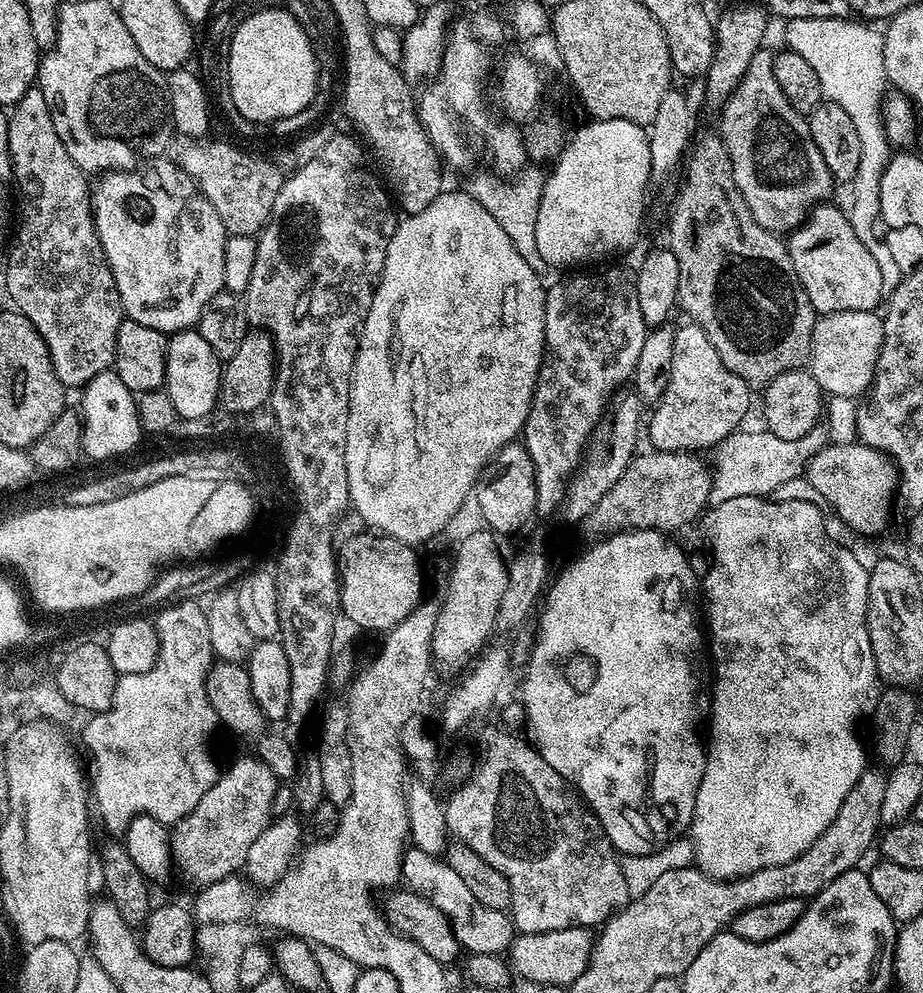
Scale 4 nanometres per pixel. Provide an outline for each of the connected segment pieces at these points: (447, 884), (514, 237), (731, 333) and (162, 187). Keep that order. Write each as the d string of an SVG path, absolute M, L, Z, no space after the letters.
M409 847L404 854L404 861L400 867L400 874L407 891L418 892L430 901L450 922L454 934L458 938L463 951L468 954L494 954L495 956L507 953L512 947L514 939L514 925L508 912L490 910L490 906L482 906L469 888L450 870L447 862L440 856L431 856L422 848Z
M539 167L530 168L511 178L493 174L491 171L489 171L490 173L484 172L470 185L470 191L473 198L482 202L482 206L486 206L486 210L490 210L490 214L494 214L494 222L498 222L498 226L502 226L502 230L506 230L510 242L514 242L514 250L518 250L518 254L522 254L522 258L526 258L526 262L530 262L530 266L536 272L543 273L546 265L542 254L538 254L534 226L538 222L538 202L542 198L545 173L536 169Z
M697 135L691 141L686 152L686 163L683 165L684 181L680 184L680 189L676 192L676 201L672 204L672 217L668 220L668 240L667 247L671 248L674 258L678 258L678 301L679 311L684 311L689 321L699 326L710 338L714 350L718 350L718 358L738 378L742 378L749 386L763 386L768 384L778 374L786 374L795 368L804 368L807 365L808 357L812 355L812 335L814 326L818 319L818 313L812 309L810 298L806 298L806 290L802 290L802 282L798 282L798 274L794 274L794 262L790 262L787 243L777 233L766 230L754 220L754 214L746 206L738 186L734 182L734 170L730 166L730 154L726 150L723 140L719 135L712 136Z
M168 158L149 159L137 167L128 169L127 172L105 172L97 180L100 181L97 184L95 181L92 188L92 217L96 223L96 233L102 242L104 257L108 260L110 270L114 274L114 282L124 307L125 317L134 322L142 322L142 326L154 326L154 330L165 334L181 332L184 328L196 328L200 315L207 310L207 304L224 287L226 242L230 234L224 228L222 218L218 218L218 210L214 210L214 206L210 206L210 202L205 198L204 193L197 188L195 182Z

